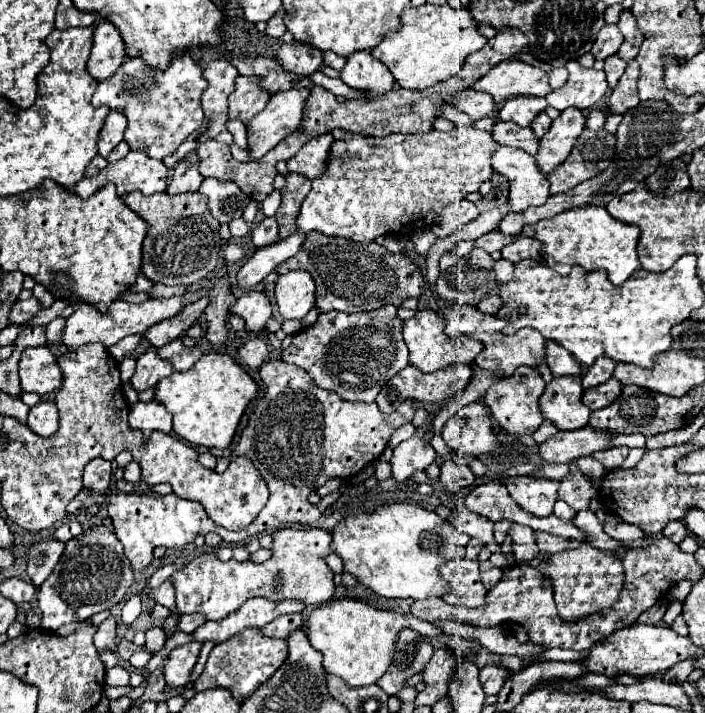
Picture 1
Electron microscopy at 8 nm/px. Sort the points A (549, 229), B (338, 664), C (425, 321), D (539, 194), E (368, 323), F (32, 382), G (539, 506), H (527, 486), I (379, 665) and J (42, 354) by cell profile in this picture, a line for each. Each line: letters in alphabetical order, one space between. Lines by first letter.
A
B I
C
D
E
F J
G H

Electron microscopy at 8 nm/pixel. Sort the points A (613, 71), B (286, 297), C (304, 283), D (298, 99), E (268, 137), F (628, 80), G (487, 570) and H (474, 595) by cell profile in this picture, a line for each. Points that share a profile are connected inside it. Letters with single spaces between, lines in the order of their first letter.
A
B C
D E
F
G
H

